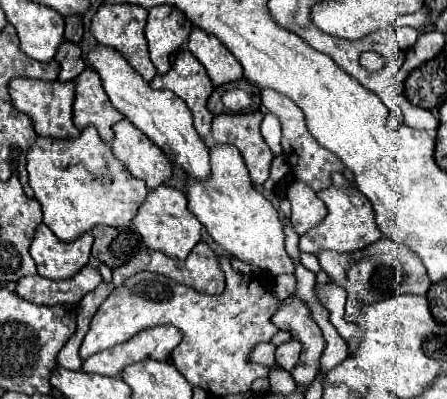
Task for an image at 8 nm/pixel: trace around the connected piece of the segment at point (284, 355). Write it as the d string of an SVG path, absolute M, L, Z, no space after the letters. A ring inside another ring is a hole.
M292 338L292 340L288 340L288 342L284 342L284 344L278 346L278 350L276 350L276 360L278 360L278 364L280 364L282 368L292 370L292 368L298 364L300 354L302 354L302 342L296 340L296 338Z

